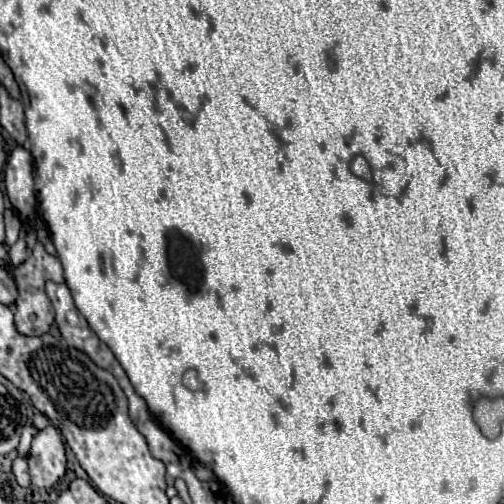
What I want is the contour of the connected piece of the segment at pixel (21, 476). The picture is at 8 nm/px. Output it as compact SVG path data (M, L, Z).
M15 458L13 460L13 474L15 474L15 480L19 486L23 488L29 488L31 486L31 476L29 476L29 466L27 466L27 460L25 458Z

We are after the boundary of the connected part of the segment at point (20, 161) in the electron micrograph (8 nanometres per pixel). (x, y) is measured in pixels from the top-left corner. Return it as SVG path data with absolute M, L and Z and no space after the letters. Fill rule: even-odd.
M13 146L5 164L5 188L7 196L13 204L13 210L37 232L37 240L47 248L51 256L55 256L55 246L43 222L37 216L37 198L35 198L35 180L33 180L33 156L23 146Z

